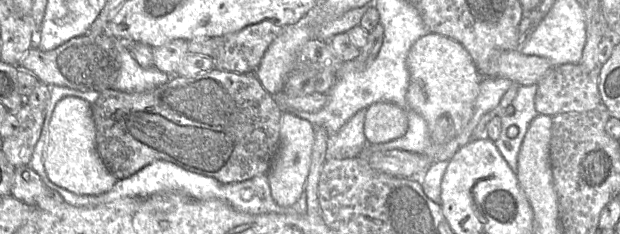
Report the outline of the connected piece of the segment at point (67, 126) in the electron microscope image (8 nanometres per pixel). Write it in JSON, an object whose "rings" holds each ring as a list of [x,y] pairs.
{"rings":[[[64,97],[55,106],[44,150],[44,165],[56,185],[80,195],[100,195],[110,191],[117,178],[108,169],[97,150],[92,104],[74,97]]]}

